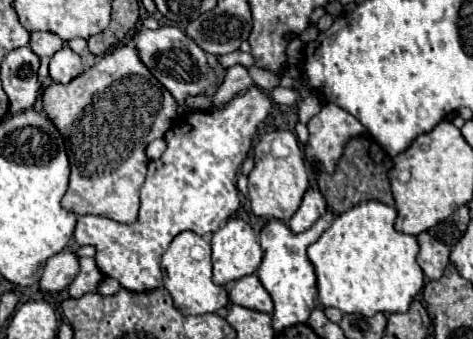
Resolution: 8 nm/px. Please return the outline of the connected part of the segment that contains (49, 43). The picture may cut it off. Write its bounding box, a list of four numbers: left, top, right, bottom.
[30,32,62,54]

